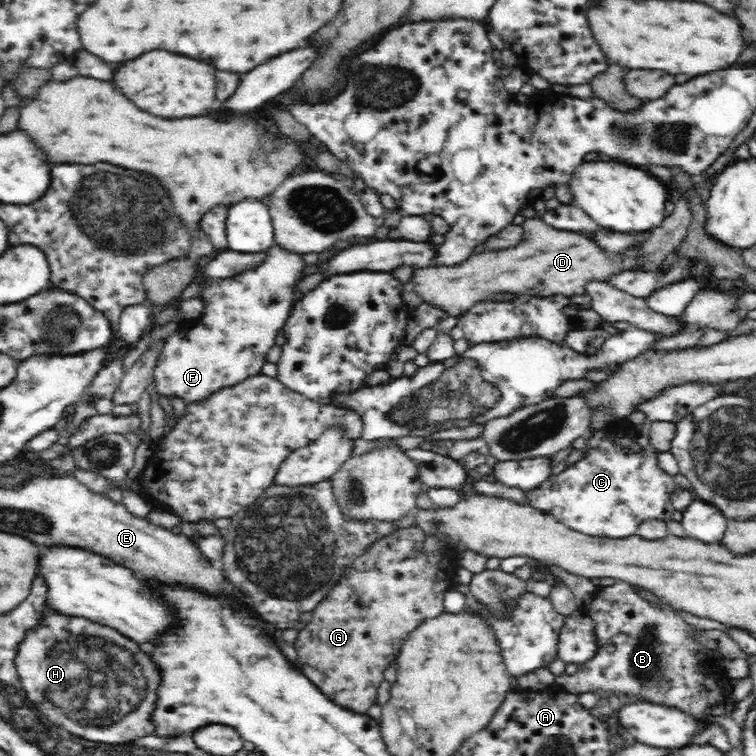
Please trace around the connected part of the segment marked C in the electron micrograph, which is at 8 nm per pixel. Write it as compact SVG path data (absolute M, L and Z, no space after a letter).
M613 428L608 434L607 430L594 432L592 438L586 440L587 448L579 461L551 476L539 487L524 491L528 506L595 537L629 537L637 534L638 526L645 520L670 520L675 512L670 494L678 488L673 477L658 467L658 451L647 442L645 432L637 437L638 443L642 444L638 452L622 444L617 435Z

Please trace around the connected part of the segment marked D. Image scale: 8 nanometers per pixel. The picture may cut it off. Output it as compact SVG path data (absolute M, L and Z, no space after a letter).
M538 217L525 219L521 224L525 229L526 237L524 241L516 247L504 248L504 250L486 250L482 254L474 254L468 260L456 264L456 266L428 266L428 268L416 268L410 276L413 292L421 299L421 303L432 306L446 313L447 316L460 318L468 310L478 305L484 300L488 301L490 296L496 294L515 294L516 296L528 297L552 297L564 296L566 298L578 294L586 295L586 282L600 280L608 282L608 277L621 270L634 270L636 268L636 258L640 254L638 249L631 249L624 255L612 257L608 253L600 250L592 239L569 231L554 229L544 223Z

